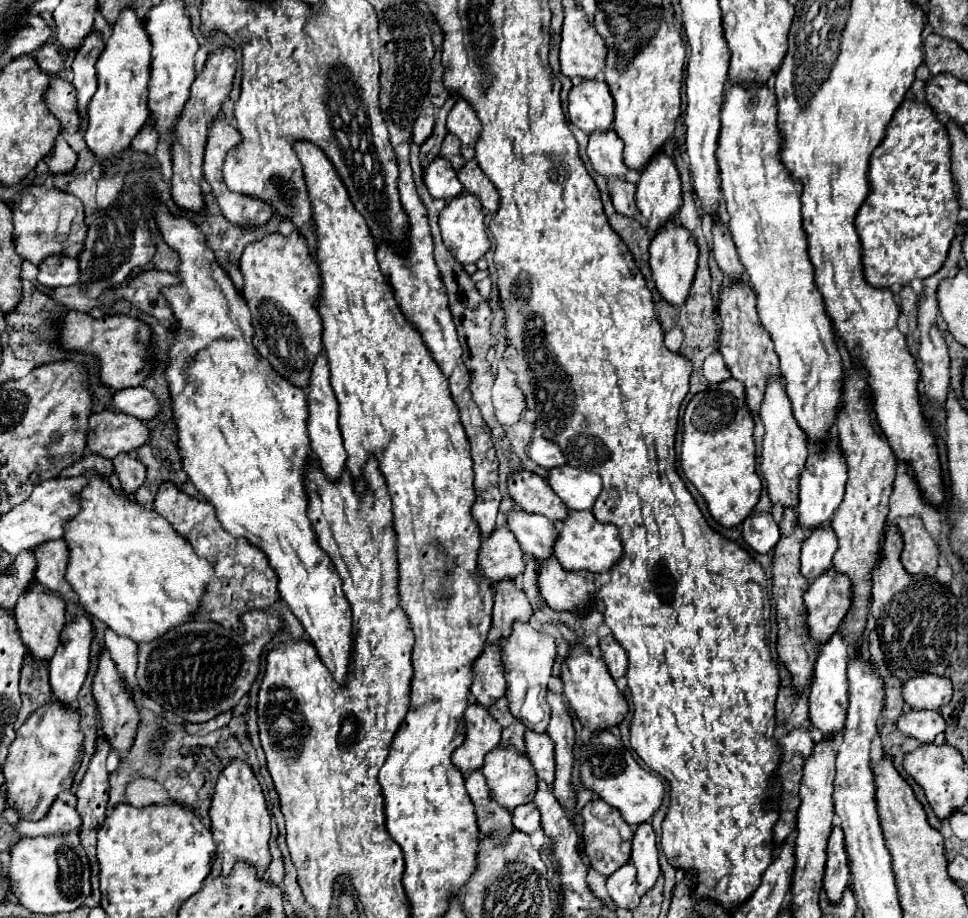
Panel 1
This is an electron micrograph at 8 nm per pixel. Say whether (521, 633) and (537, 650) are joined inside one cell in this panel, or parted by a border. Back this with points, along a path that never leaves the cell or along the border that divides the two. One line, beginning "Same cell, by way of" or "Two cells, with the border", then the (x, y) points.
Same cell, by way of (531, 641)

